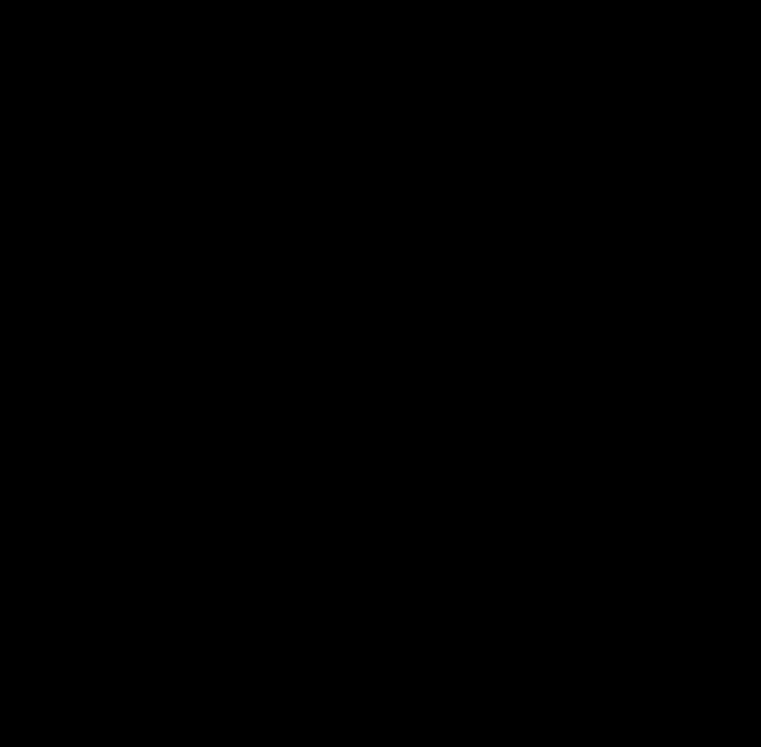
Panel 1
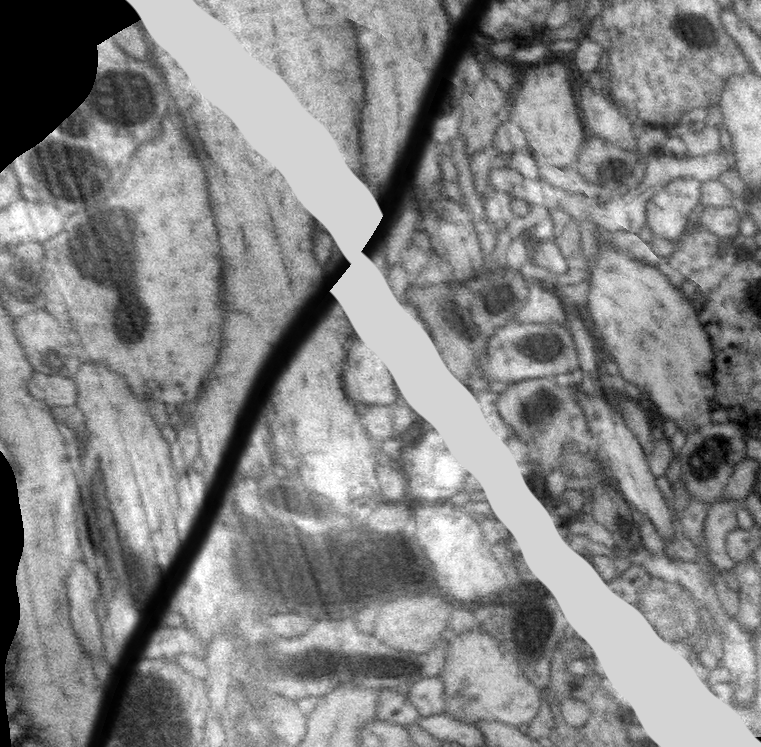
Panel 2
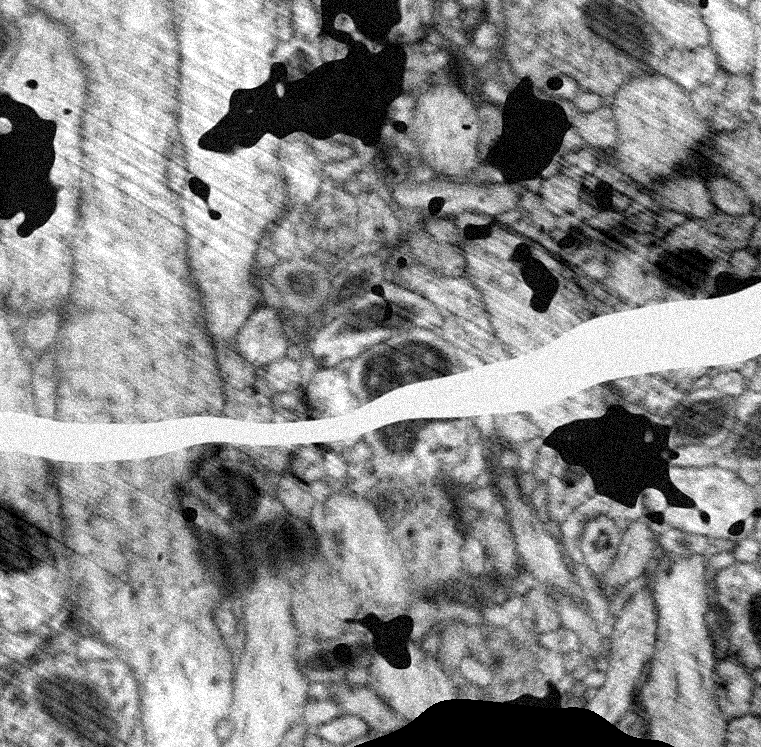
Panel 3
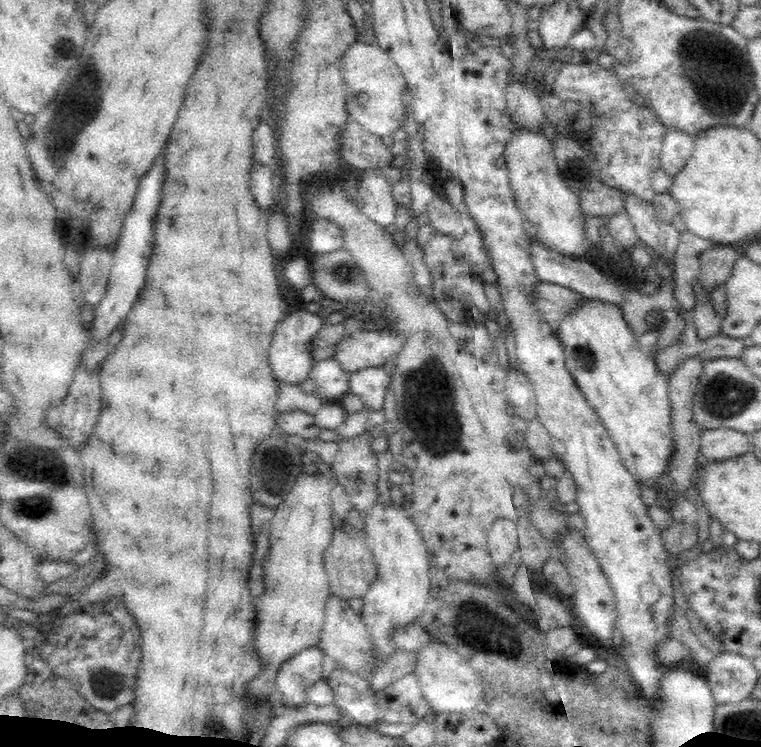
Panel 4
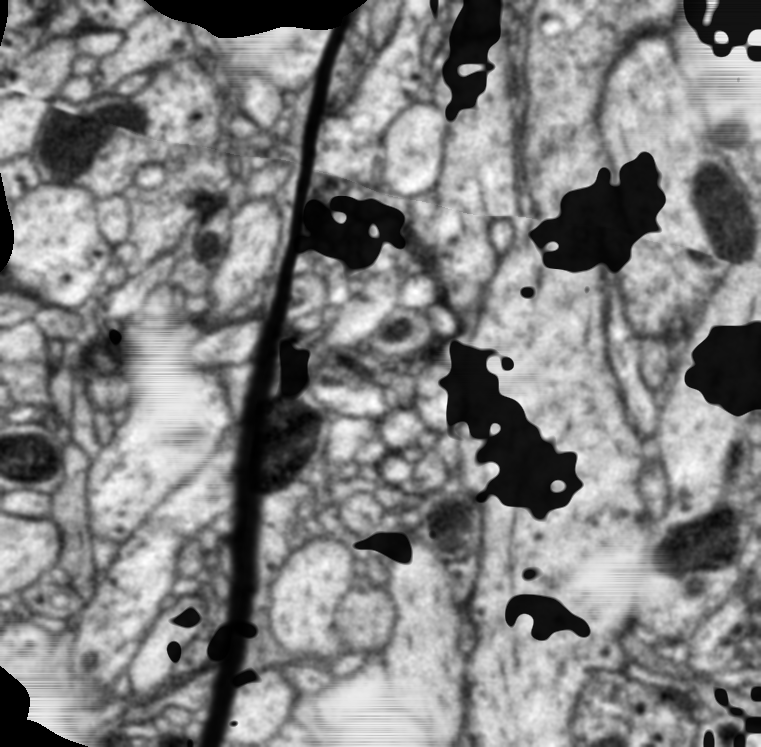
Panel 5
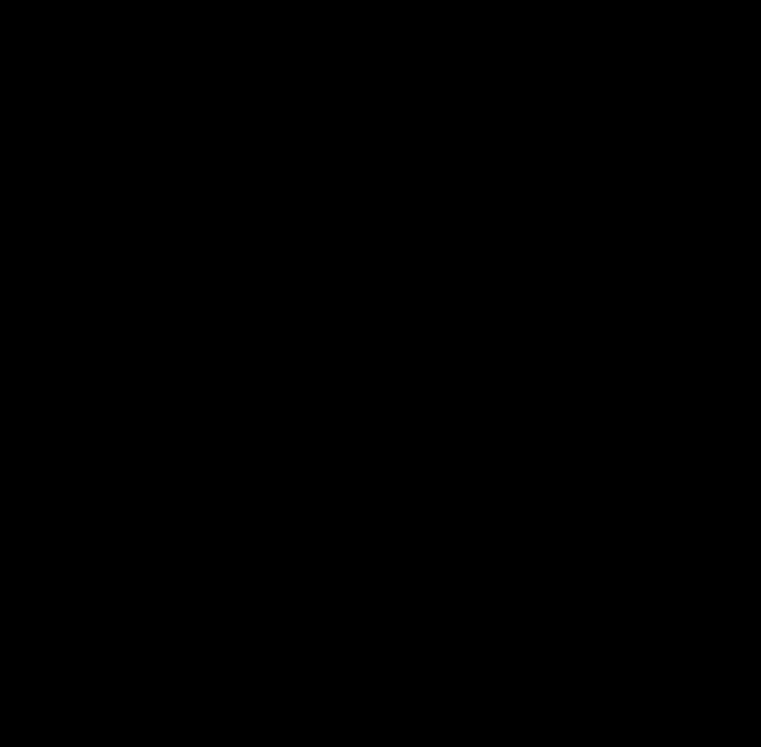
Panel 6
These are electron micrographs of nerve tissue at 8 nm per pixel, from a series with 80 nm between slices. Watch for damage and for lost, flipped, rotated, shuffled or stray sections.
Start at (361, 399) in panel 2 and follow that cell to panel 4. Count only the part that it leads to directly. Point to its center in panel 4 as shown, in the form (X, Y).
(290, 361)

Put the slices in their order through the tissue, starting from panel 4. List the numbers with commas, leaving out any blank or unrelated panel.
4, 5, 3, 2

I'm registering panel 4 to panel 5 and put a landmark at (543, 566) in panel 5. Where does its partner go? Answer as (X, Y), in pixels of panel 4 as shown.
(183, 498)

